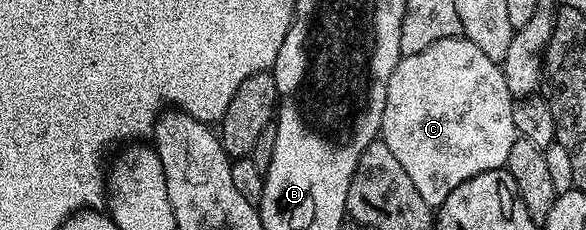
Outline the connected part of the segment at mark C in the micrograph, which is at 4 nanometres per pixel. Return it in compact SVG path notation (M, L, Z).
M463 35L451 37L450 39L438 39L438 43L430 43L426 51L418 51L418 55L406 55L400 58L400 62L394 67L394 75L390 75L388 86L386 87L386 111L382 111L382 127L380 128L380 137L390 147L394 159L398 159L398 164L410 175L414 188L417 189L418 195L426 199L426 203L433 207L438 207L458 187L461 183L466 183L466 179L474 179L474 175L482 175L482 171L494 171L507 166L510 147L514 147L516 138L516 124L512 114L514 98L510 87L504 78L503 68L497 62L486 59L485 53L479 47L474 47Z

